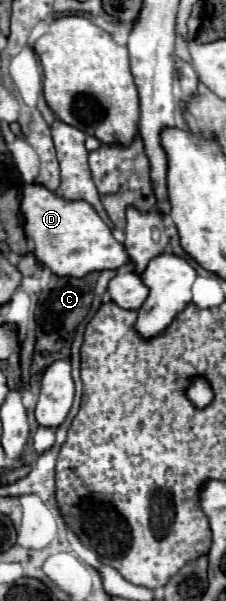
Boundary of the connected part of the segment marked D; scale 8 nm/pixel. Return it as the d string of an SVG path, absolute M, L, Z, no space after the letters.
M24 183L20 213L26 219L24 233L30 241L30 251L56 277L84 277L92 271L118 269L130 263L124 245L114 239L110 227L86 201L68 201L40 183Z

